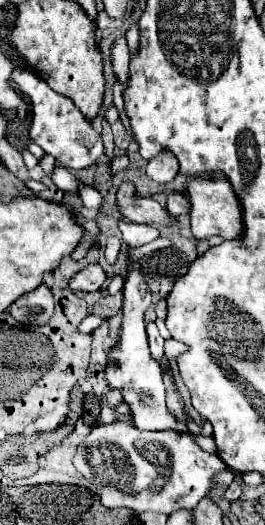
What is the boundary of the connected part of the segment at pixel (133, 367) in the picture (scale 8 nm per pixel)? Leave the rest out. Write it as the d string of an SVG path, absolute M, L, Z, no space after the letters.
M129 260L127 264L127 282L123 288L123 328L121 328L121 340L119 346L113 348L113 352L107 356L107 368L105 368L105 380L109 388L119 388L123 392L123 402L129 404L133 422L139 430L175 430L175 432L187 432L187 426L177 422L167 406L165 406L165 386L163 386L163 374L161 364L151 358L147 334L145 334L145 310L151 306L153 296L147 288L147 282L141 274L139 260Z

